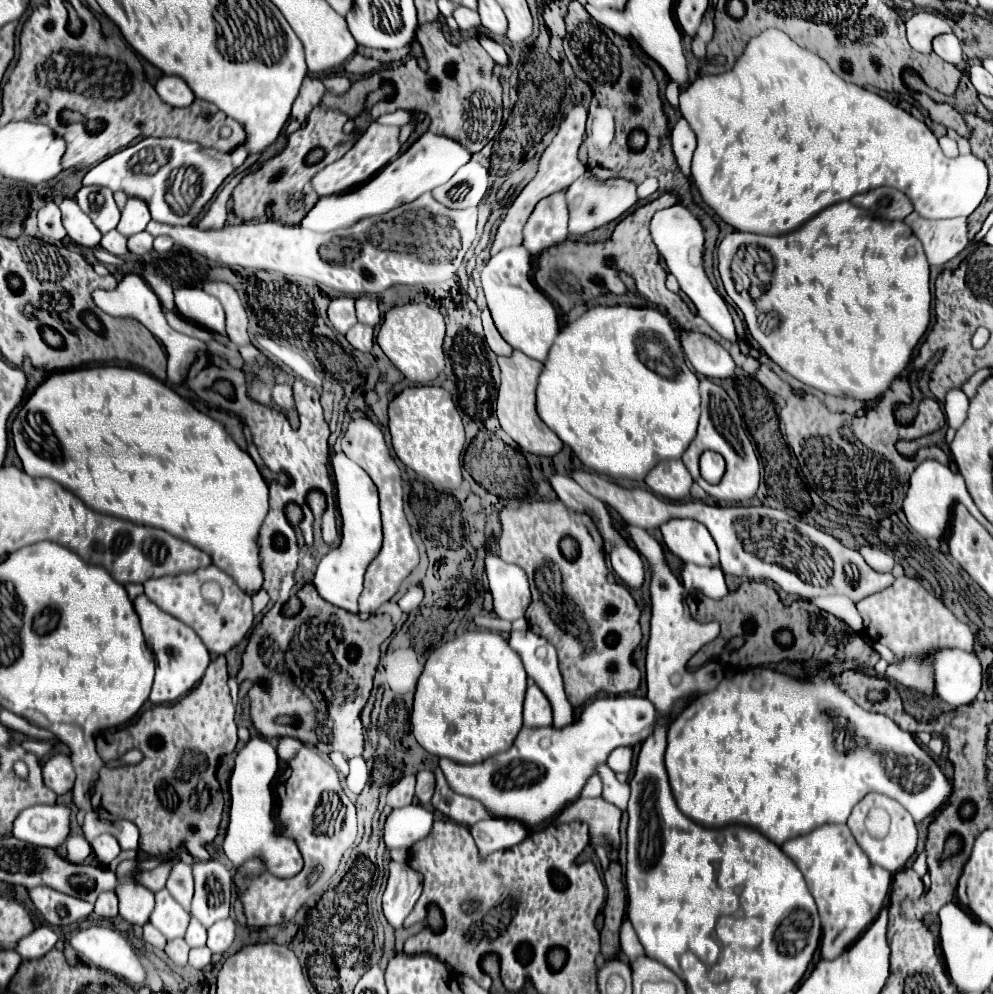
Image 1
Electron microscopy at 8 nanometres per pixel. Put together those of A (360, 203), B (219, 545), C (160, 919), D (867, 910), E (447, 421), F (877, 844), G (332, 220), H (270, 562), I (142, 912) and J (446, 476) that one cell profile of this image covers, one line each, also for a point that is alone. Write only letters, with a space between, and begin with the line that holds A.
A G
B
C
D
E J
F
H
I

